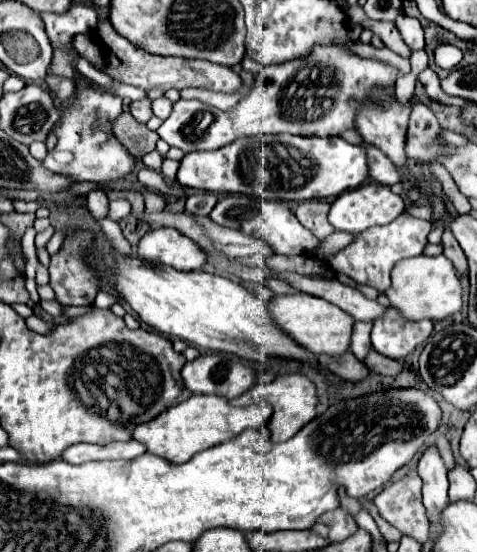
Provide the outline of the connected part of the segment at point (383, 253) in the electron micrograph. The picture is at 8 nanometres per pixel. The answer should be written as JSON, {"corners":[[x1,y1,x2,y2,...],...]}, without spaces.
{"corners":[[403,213,389,225,373,227,373,229,367,229,365,233,361,233,355,243,333,253,333,263,327,263,327,267,333,269,335,273,343,273,343,275,355,279,359,285,371,285,383,293,391,285,391,269,395,267,395,263,423,253,423,247,427,245,429,231,431,231,429,221,413,219]]}

